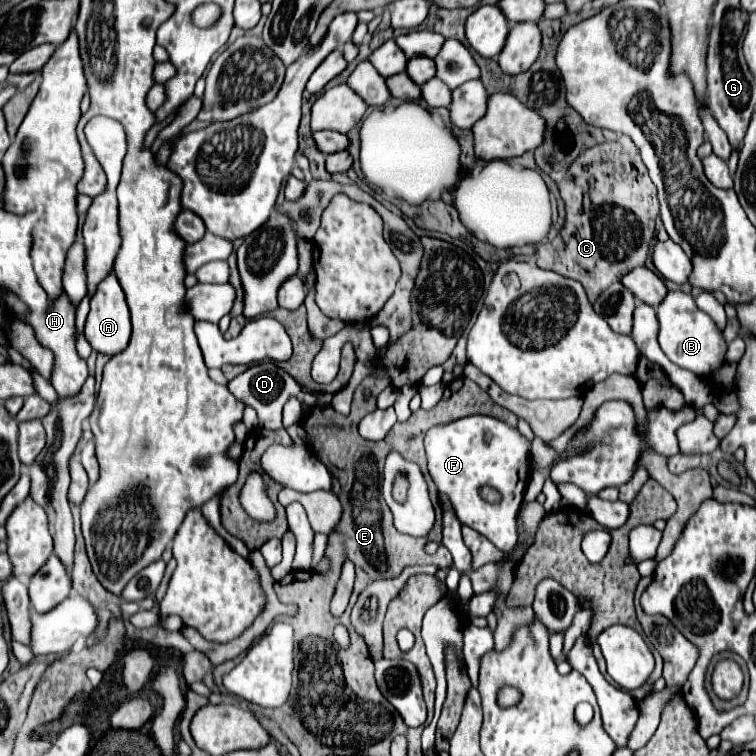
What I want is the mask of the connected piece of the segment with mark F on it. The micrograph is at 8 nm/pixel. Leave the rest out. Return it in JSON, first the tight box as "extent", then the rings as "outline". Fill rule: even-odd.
{"extent":[425,416,529,552],"outline":[[[465,416],[453,420],[451,424],[433,426],[425,436],[425,450],[427,450],[427,470],[431,480],[437,486],[439,494],[445,494],[463,526],[469,526],[491,540],[499,550],[511,552],[517,544],[517,514],[521,508],[521,492],[525,492],[529,480],[529,440],[519,434],[517,428],[491,418],[491,416]],[[481,486],[489,486],[501,494],[501,502],[487,502],[481,498]]]}

